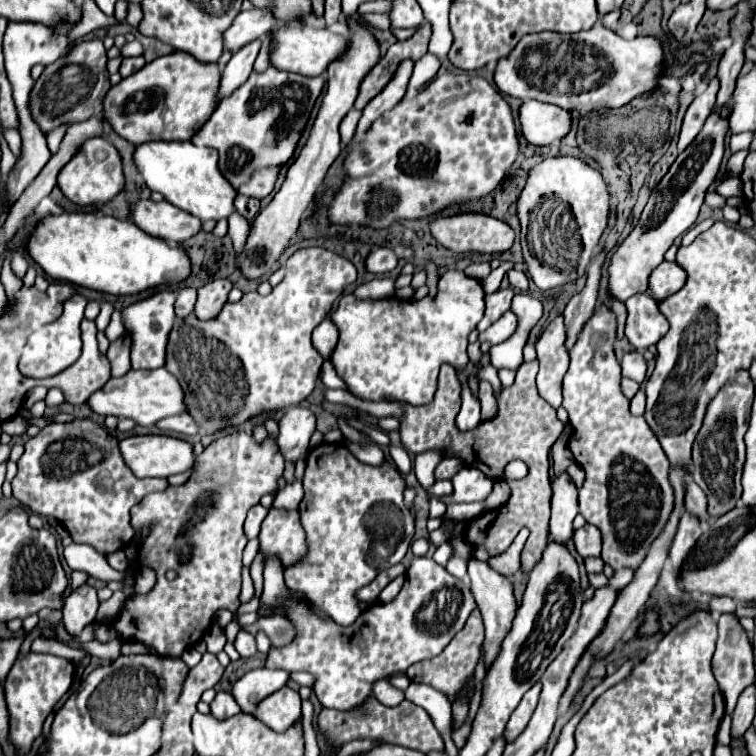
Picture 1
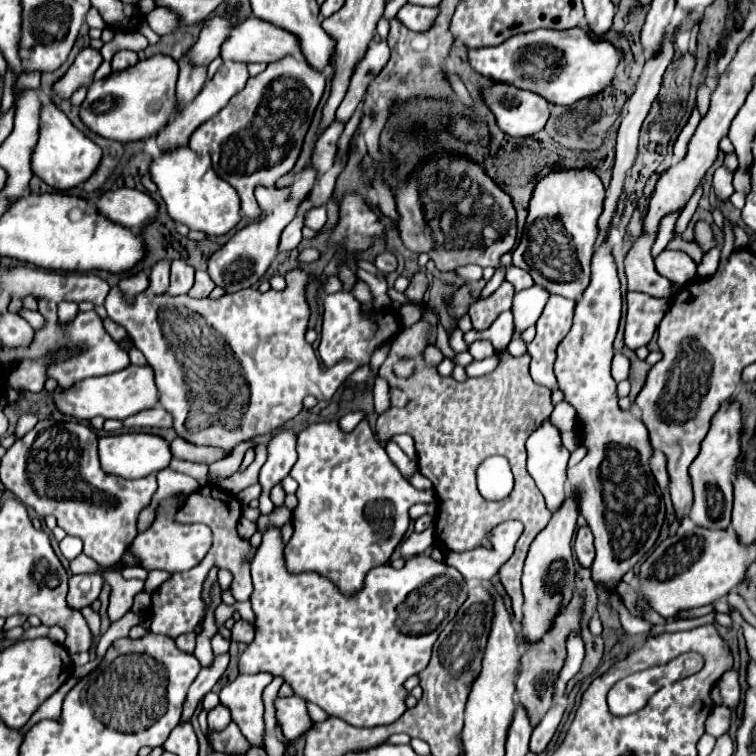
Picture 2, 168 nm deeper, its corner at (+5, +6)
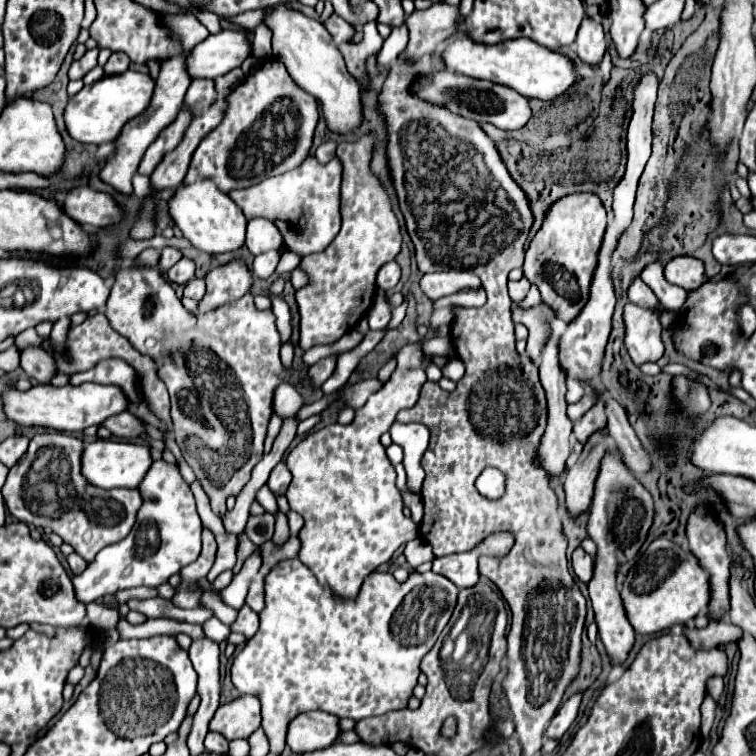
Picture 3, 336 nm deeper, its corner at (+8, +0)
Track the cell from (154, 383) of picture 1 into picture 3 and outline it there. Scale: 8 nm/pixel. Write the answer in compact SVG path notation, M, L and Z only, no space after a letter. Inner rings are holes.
M83 383L79 387L33 385L27 391L19 391L17 387L13 387L3 393L3 411L11 421L25 427L47 427L67 433L79 433L89 425L99 425L107 417L117 415L125 409L127 409L127 397L117 385L97 385L97 383Z

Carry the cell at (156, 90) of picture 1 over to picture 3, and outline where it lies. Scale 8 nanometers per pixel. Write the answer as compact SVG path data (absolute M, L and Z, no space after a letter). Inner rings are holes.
M131 69L119 75L103 77L93 85L85 85L77 95L69 97L63 113L65 127L69 135L79 143L93 143L93 145L109 143L121 133L123 125L129 119L137 117L149 107L153 89L155 89L155 81L149 75Z

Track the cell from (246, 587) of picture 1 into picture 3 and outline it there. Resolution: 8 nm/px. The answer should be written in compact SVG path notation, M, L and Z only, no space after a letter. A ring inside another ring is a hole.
M265 513L259 517L251 515L245 525L245 535L259 547L261 543L273 537L273 529L275 529L275 517L271 513Z

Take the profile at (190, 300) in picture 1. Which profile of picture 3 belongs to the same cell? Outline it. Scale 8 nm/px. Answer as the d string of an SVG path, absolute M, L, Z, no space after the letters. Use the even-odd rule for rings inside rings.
M181 257L169 271L167 271L167 279L171 283L177 283L177 285L185 285L189 283L191 279L195 277L195 263L187 257Z

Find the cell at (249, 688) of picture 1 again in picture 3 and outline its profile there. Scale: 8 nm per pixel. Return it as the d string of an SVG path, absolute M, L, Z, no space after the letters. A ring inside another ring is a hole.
M243 695L221 705L209 723L209 731L221 733L225 739L247 739L261 727L261 705L255 695Z

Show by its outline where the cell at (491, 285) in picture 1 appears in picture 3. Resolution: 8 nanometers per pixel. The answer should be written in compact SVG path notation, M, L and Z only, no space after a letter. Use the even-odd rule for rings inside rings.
M443 271L427 273L421 279L421 289L429 299L441 299L461 289L479 289L481 281L471 271Z

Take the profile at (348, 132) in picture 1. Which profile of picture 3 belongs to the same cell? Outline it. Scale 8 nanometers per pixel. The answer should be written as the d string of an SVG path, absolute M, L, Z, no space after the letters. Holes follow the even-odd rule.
M327 141L327 143L321 143L315 151L315 157L319 163L329 163L333 157L335 157L335 149L337 149L337 143L335 141Z

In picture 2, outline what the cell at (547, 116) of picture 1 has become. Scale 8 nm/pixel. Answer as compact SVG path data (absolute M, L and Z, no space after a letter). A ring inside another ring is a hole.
M494 83L486 87L484 99L496 115L498 127L512 137L534 135L542 131L550 119L546 99L506 83Z

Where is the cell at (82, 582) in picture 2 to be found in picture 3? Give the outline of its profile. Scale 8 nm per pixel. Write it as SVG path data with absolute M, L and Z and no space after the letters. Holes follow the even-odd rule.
M163 459L153 461L153 465L149 467L149 473L145 475L145 479L141 481L141 485L137 489L141 493L143 505L137 513L137 521L135 521L133 529L129 531L129 537L125 537L117 545L109 545L109 547L101 549L101 553L97 553L97 559L93 559L81 575L73 577L73 587L75 587L77 599L83 603L91 603L103 595L115 595L117 591L133 589L133 587L141 587L141 585L159 587L159 585L167 583L171 575L179 573L185 565L193 563L201 553L203 525L201 525L201 519L195 509L193 491L181 477L177 463L167 463Z

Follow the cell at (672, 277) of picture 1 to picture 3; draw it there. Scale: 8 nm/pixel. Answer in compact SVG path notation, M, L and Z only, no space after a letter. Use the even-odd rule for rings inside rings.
M675 257L665 265L665 277L669 283L675 283L685 291L695 291L703 285L705 265L695 257Z

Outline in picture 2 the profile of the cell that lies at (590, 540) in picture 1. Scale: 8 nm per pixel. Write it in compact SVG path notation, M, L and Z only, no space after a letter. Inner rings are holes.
M580 527L574 539L574 553L582 567L590 567L594 561L594 537L588 527Z

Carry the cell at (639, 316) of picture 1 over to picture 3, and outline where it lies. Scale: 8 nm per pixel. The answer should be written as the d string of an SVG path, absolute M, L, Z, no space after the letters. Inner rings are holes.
M633 303L625 305L625 345L635 365L655 363L663 357L661 323L659 313L653 309L643 309Z

